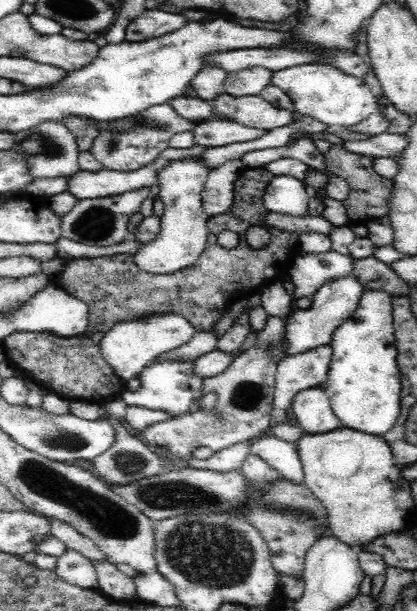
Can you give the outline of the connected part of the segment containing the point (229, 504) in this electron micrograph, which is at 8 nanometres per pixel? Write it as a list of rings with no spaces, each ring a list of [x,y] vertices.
[[[72,460],[70,465],[77,465],[103,481],[108,489],[124,498],[130,505],[135,505],[144,515],[153,521],[168,519],[178,515],[197,513],[224,513],[239,511],[245,515],[245,522],[255,527],[270,550],[272,568],[278,574],[299,580],[303,578],[305,556],[308,549],[319,537],[320,527],[328,529],[326,508],[314,496],[306,484],[292,484],[284,478],[270,482],[265,490],[258,492],[250,481],[244,478],[242,470],[220,473],[210,469],[184,468],[143,477],[127,484],[108,484],[104,476],[96,474],[92,462]]]

